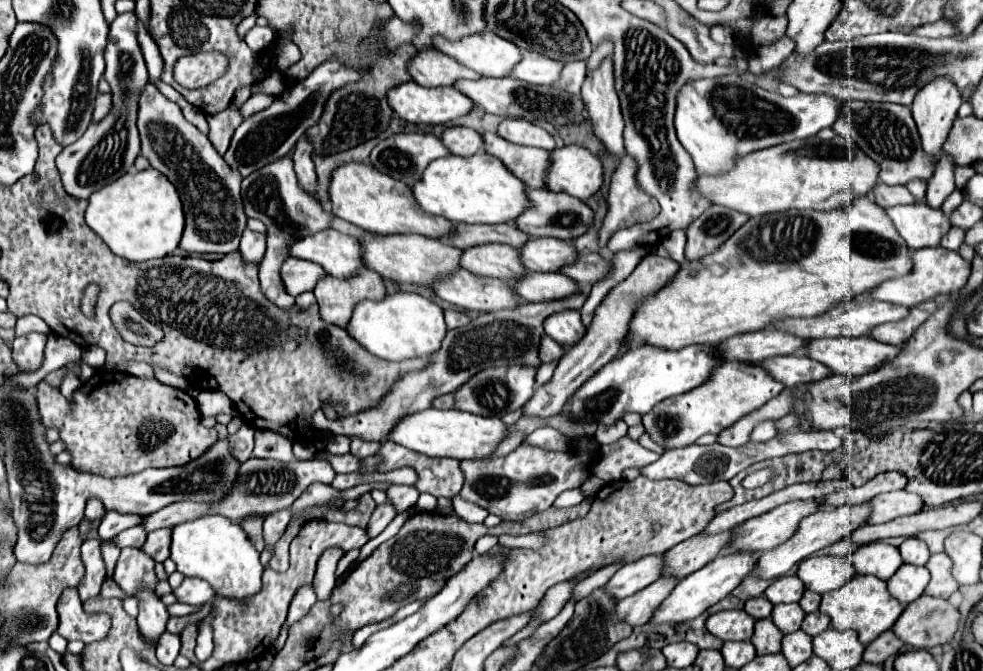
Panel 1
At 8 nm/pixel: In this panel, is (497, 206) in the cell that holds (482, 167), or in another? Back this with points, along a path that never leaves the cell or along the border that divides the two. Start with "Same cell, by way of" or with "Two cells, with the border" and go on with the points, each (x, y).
Same cell, by way of (496, 204)

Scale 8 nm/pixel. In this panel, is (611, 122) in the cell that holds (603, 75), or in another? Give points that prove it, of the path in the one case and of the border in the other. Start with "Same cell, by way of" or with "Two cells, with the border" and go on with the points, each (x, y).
Same cell, by way of (614, 119)

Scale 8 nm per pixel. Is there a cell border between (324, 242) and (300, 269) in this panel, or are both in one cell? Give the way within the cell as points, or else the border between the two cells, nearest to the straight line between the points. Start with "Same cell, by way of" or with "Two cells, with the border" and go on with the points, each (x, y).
Two cells, with the border (290, 256), (301, 258), (304, 260), (309, 260), (310, 262), (316, 264), (321, 264), (322, 268), (324, 268), (324, 270), (328, 272), (328, 275)

